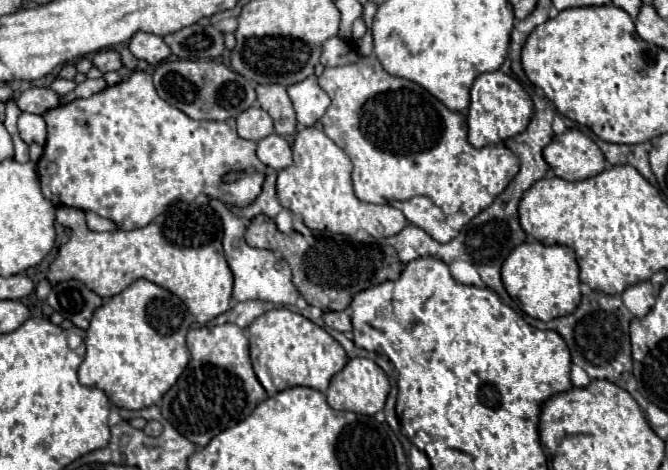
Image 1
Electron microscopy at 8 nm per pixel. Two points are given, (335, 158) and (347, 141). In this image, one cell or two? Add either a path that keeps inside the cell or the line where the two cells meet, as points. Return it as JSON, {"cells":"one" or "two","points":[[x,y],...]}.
{"cells":"two","points":[[318,124],[322,127],[323,132],[351,159],[353,163],[352,185],[355,196],[363,202],[380,205],[389,204],[389,206],[398,208]]}

